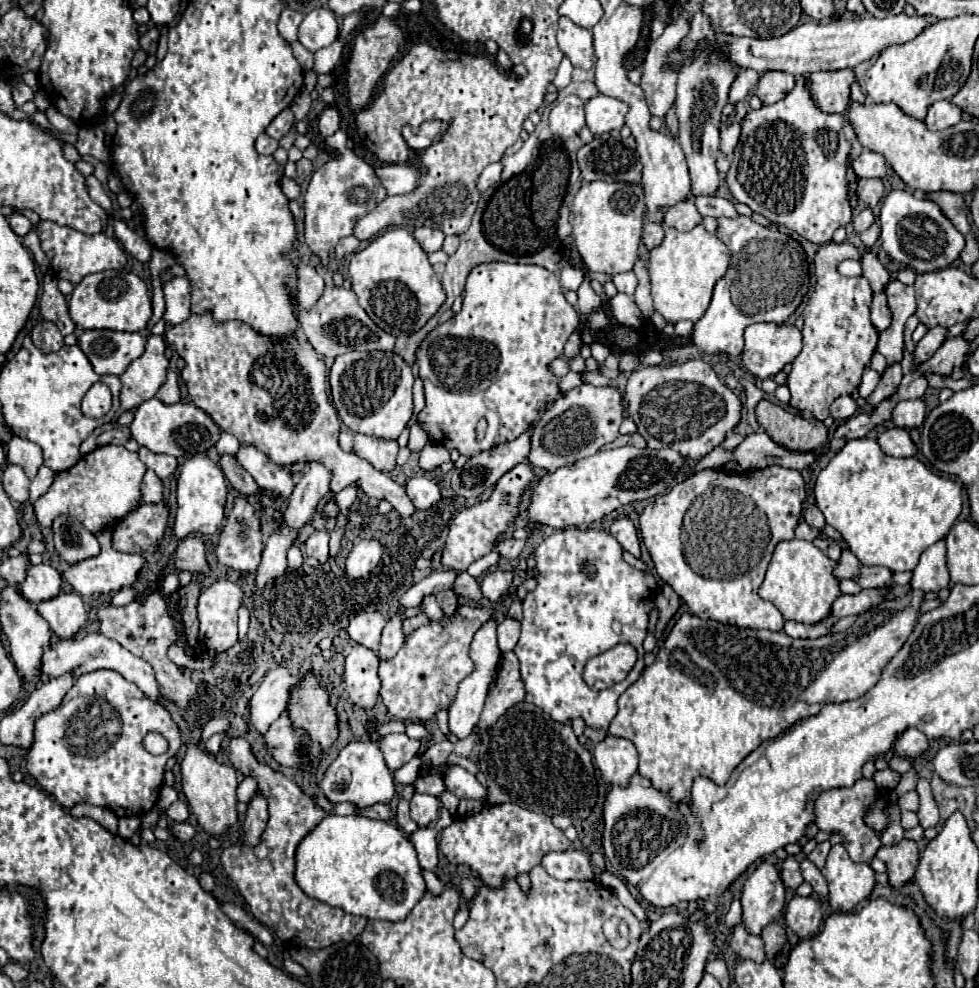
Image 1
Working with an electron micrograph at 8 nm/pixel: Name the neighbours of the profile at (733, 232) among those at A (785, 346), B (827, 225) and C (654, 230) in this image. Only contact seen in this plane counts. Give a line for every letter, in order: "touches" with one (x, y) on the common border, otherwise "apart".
A: touches (755, 323)
B: touches (781, 228)
C: apart

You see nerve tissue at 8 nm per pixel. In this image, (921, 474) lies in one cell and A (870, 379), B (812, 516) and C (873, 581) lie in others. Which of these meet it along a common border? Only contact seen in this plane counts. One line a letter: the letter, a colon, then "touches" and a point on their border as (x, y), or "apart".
A: apart
B: touches (821, 512)
C: touches (878, 566)

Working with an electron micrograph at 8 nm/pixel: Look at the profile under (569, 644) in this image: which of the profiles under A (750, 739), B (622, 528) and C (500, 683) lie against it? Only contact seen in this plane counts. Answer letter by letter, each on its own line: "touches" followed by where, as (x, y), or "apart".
A: touches (619, 697)
B: touches (615, 539)
C: touches (520, 674)

